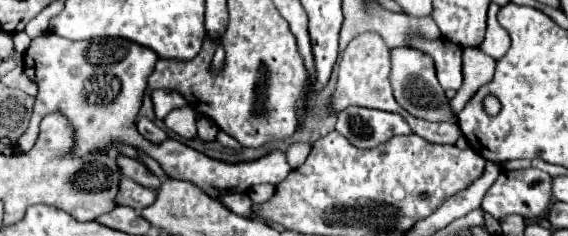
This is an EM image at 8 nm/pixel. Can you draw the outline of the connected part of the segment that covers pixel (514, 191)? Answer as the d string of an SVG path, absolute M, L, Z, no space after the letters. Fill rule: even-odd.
M523 168L523 170L513 170L513 172L503 170L499 178L495 180L495 184L485 194L483 210L487 210L497 220L507 214L519 214L529 220L535 220L547 214L549 202L551 202L551 176L547 172L537 170L537 168Z

